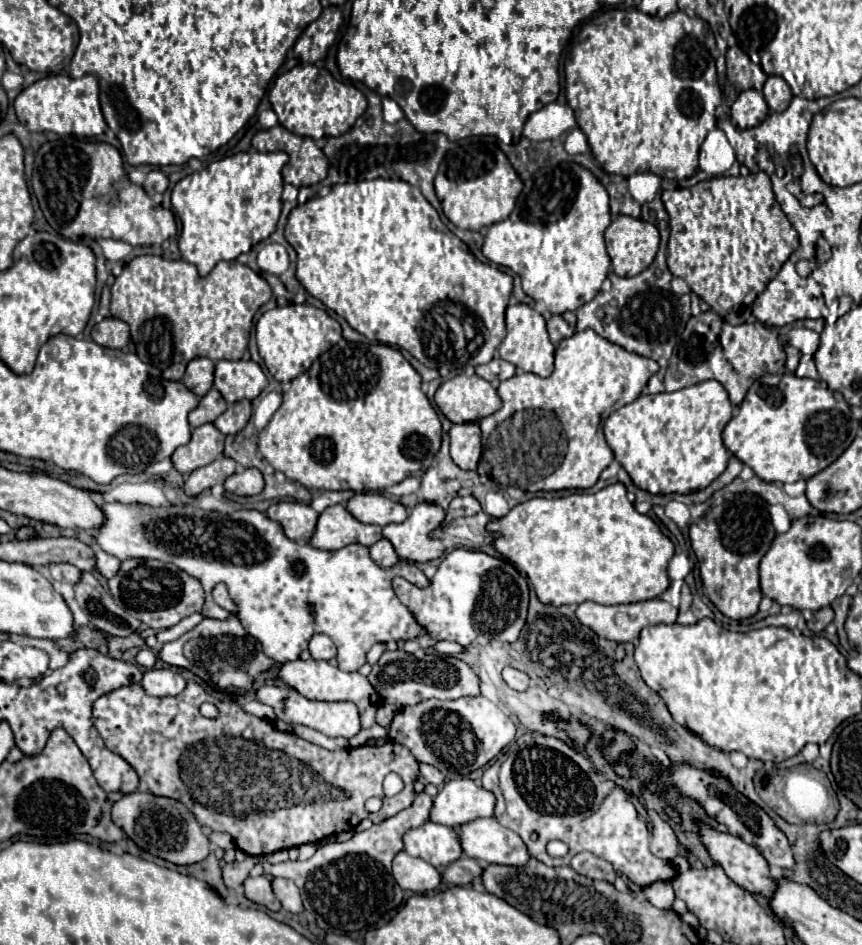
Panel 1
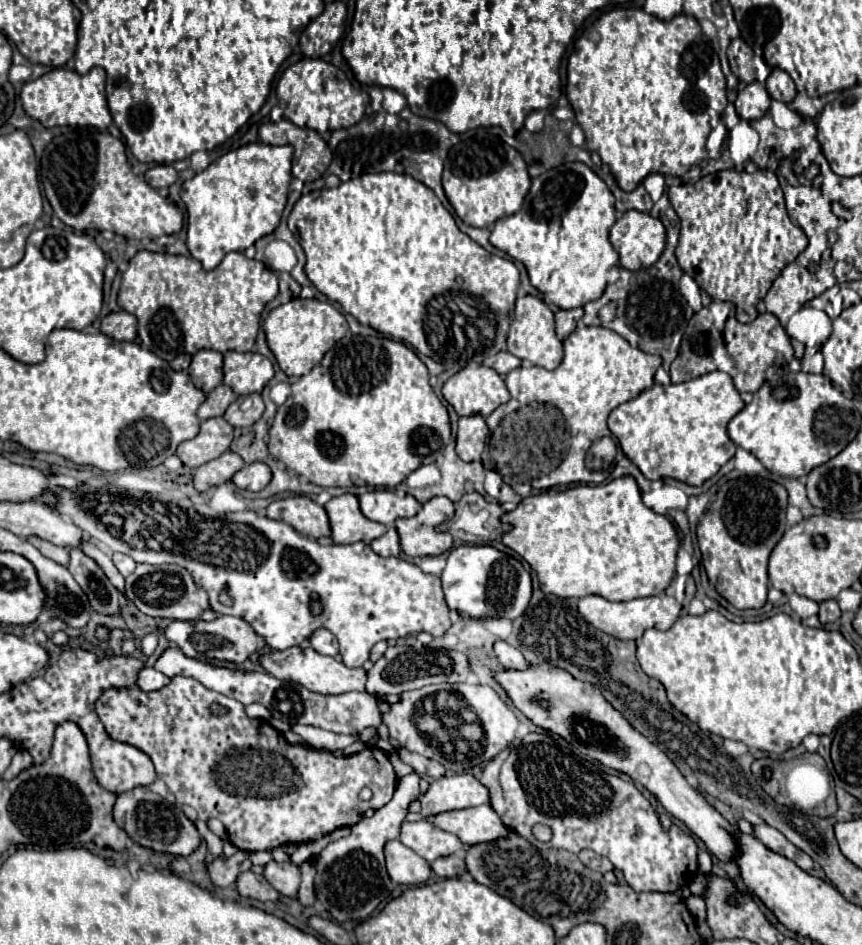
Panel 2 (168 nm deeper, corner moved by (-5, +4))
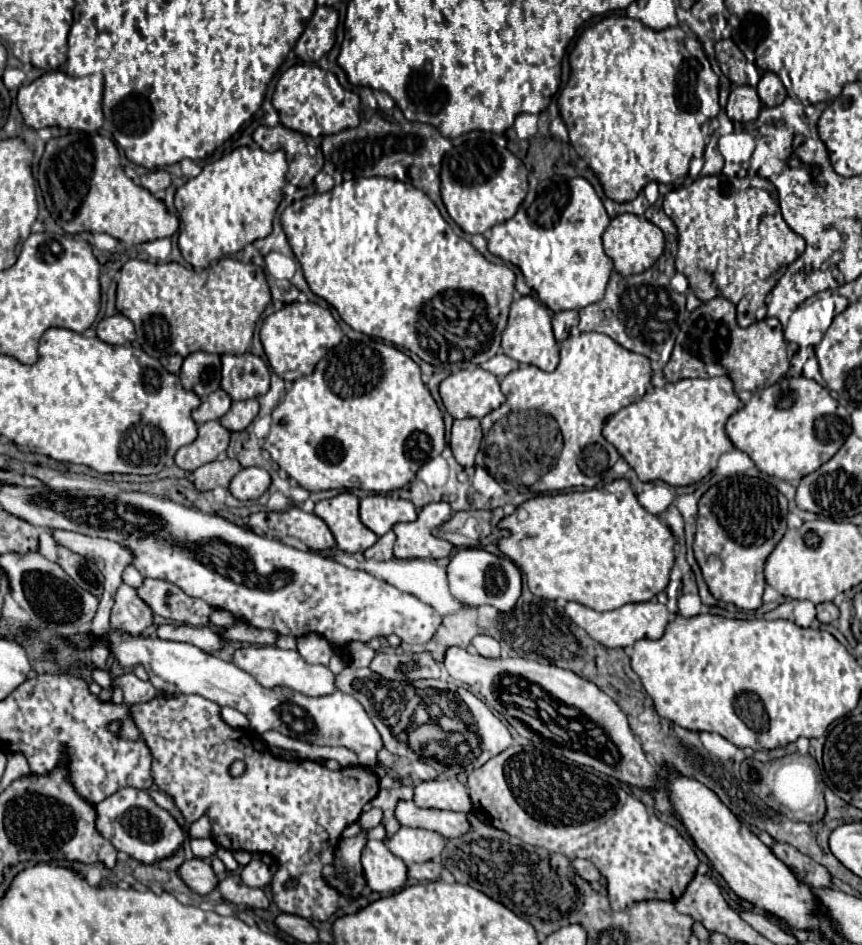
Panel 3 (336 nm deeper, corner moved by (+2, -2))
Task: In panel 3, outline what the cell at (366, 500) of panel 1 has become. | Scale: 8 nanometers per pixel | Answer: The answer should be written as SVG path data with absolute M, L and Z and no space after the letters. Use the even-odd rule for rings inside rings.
M368 495L360 499L360 519L378 537L388 533L400 521L414 521L416 507L412 501L394 499L390 495Z

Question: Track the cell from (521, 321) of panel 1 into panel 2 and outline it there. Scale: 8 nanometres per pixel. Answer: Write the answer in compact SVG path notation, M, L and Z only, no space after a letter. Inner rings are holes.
M523 295L523 297L517 299L515 319L513 319L509 335L507 335L507 351L513 353L515 357L523 359L523 361L529 361L529 363L545 367L545 369L559 367L559 363L563 359L563 347L561 347L561 341L555 335L553 313L539 297Z

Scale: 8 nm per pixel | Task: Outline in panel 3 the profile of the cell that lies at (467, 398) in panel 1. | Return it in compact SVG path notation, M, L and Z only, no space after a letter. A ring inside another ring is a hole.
M482 367L462 369L448 375L440 383L440 397L446 411L454 419L482 419L506 401L504 393L500 391L498 379Z

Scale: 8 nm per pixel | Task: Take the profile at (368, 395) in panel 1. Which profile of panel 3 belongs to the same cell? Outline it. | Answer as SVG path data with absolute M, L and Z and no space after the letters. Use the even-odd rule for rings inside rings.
M344 339L326 353L314 373L294 381L292 389L272 411L272 429L264 441L264 449L270 453L272 461L306 491L366 489L388 493L402 489L414 479L418 469L438 457L444 447L442 411L422 383L420 367L396 347L376 339Z

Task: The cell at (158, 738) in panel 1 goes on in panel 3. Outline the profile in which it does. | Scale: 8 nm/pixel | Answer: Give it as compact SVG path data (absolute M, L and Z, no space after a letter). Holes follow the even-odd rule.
M176 695L172 699L152 699L148 703L132 705L130 717L142 731L144 741L152 751L152 777L156 787L174 799L188 825L202 815L208 815L212 823L212 839L220 847L228 851L244 849L248 853L270 853L279 865L270 889L280 911L316 921L326 921L334 915L340 895L334 891L334 887L326 887L326 881L322 879L322 867L334 861L334 851L342 831L350 823L358 821L364 803L374 799L378 793L378 777L368 767L330 771L318 761L286 761L274 757L254 731L228 727L220 717L220 705L198 695ZM236 759L246 763L246 773L238 779L228 775L228 767ZM286 879L298 879L298 887L286 889Z

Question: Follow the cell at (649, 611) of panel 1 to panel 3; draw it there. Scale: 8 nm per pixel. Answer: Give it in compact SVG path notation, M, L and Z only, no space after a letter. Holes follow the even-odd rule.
M656 599L644 601L644 603L626 603L618 609L604 611L604 613L598 613L590 607L584 607L580 603L570 601L570 603L566 603L566 615L578 627L582 627L594 641L602 643L604 647L628 647L628 645L634 645L640 639L660 639L664 635L666 623L670 619L666 605L658 603Z

